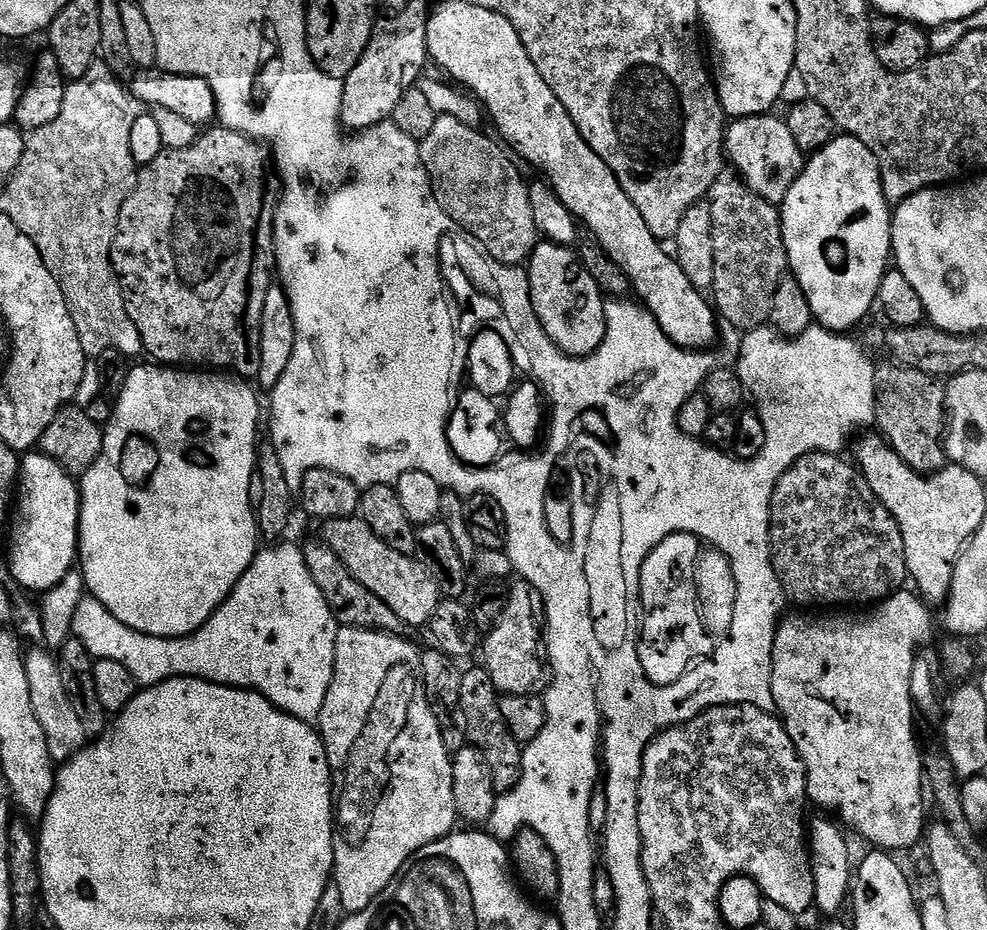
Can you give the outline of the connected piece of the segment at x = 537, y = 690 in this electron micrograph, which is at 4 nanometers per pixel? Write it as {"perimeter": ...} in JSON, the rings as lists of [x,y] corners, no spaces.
{"perimeter":[[[516,582],[511,585],[506,610],[495,617],[492,633],[482,640],[483,667],[494,678],[497,692],[506,696],[540,696],[547,692],[550,683],[548,645],[544,599],[532,585]]]}

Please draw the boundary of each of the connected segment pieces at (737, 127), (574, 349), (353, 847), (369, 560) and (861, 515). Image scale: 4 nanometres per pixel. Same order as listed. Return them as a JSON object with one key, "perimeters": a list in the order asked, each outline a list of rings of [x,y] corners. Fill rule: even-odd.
{"perimeters":[[[[776,114],[733,119],[726,128],[724,150],[727,163],[748,188],[777,206],[783,205],[786,194],[790,194],[790,186],[794,186],[806,163],[805,153],[801,152],[798,142],[794,142],[787,123]]],[[[551,242],[537,243],[527,261],[530,298],[538,322],[549,338],[568,356],[590,356],[596,352],[606,338],[606,297],[598,282],[580,263],[579,255],[571,247]]],[[[341,627],[336,634],[336,661],[334,662],[334,678],[330,682],[330,690],[326,694],[326,702],[322,702],[322,714],[318,721],[318,731],[324,740],[324,749],[328,755],[328,761],[332,767],[332,787],[334,789],[334,835],[332,838],[332,863],[334,865],[334,886],[338,890],[338,894],[342,894],[342,906],[345,913],[366,912],[373,906],[372,903],[383,894],[389,891],[390,885],[399,877],[403,867],[416,855],[419,848],[425,848],[428,844],[433,844],[435,840],[441,840],[443,836],[449,835],[457,827],[458,817],[456,815],[456,803],[454,802],[454,774],[452,773],[453,753],[446,750],[446,742],[442,742],[442,730],[438,730],[438,721],[434,718],[434,710],[430,710],[430,702],[426,698],[426,690],[424,689],[424,678],[422,675],[422,652],[416,649],[408,640],[403,640],[400,634],[391,632],[377,632],[375,630],[365,630],[363,628],[346,628]]],[[[359,515],[323,521],[322,528],[324,543],[334,550],[334,554],[338,554],[338,558],[342,558],[346,570],[350,570],[350,574],[354,574],[354,578],[358,578],[358,582],[370,590],[370,594],[378,594],[378,598],[382,598],[382,602],[394,610],[401,625],[420,628],[423,624],[433,623],[442,595],[438,582],[416,556],[398,554],[398,550],[386,546],[386,542],[382,542],[382,538],[378,538],[378,534],[374,534],[374,530],[370,530]]],[[[811,452],[798,458],[798,462],[790,466],[790,470],[779,473],[776,489],[772,495],[772,565],[778,574],[778,582],[782,586],[785,597],[791,603],[793,600],[794,603],[801,604],[804,607],[801,609],[804,610],[811,609],[808,608],[811,604],[868,604],[867,606],[872,606],[881,600],[887,600],[892,593],[901,591],[907,585],[904,583],[909,583],[910,580],[906,566],[906,550],[902,542],[902,530],[898,522],[890,514],[890,510],[882,506],[874,490],[870,490],[859,467],[852,462],[847,464],[844,458],[843,455],[830,452]]]]}

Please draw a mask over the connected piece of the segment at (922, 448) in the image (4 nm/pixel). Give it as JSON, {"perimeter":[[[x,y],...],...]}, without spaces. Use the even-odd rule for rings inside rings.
{"perimeter":[[[895,362],[880,364],[876,370],[876,422],[879,435],[888,441],[915,472],[939,472],[949,463],[944,448],[946,435],[945,385],[939,379]]]}

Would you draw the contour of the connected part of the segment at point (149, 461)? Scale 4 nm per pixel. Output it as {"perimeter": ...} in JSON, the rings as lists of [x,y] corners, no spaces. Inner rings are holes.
{"perimeter":[[[155,362],[140,364],[132,373],[125,375],[119,396],[115,397],[116,409],[112,421],[103,429],[104,445],[100,457],[83,473],[84,481],[79,481],[80,490],[80,546],[78,568],[84,571],[84,584],[91,595],[118,622],[147,636],[164,636],[175,640],[197,632],[228,595],[236,588],[242,574],[252,564],[258,551],[258,525],[254,511],[254,477],[257,475],[256,423],[260,420],[260,404],[252,393],[251,383],[232,374],[221,374],[216,370],[181,370],[176,366],[161,366]]]}

